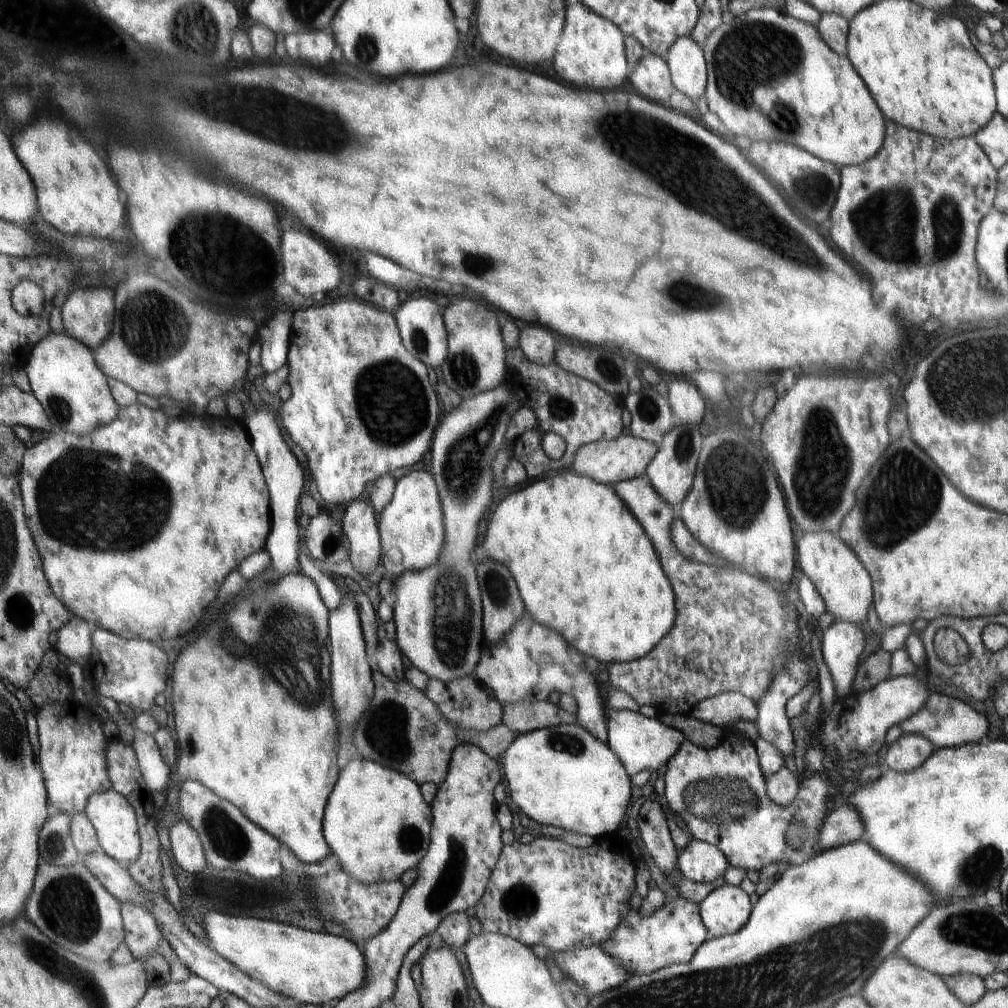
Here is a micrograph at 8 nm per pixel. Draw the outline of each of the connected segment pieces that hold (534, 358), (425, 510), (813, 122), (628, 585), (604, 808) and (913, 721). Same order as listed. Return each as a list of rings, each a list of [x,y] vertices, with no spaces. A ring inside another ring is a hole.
[[[529,323],[520,330],[519,349],[531,362],[548,366],[555,360],[557,339],[558,337],[553,332],[548,332],[546,328]]]
[[[414,470],[395,482],[395,494],[391,504],[378,514],[379,532],[383,540],[384,568],[398,578],[402,573],[430,568],[444,544],[444,514],[440,494],[432,474]]]
[[[771,7],[750,8],[745,14],[735,16],[734,20],[729,24],[720,24],[716,30],[712,30],[706,38],[702,50],[707,62],[707,92],[704,96],[708,102],[709,111],[716,114],[722,126],[726,126],[726,130],[732,132],[734,136],[746,136],[753,142],[777,141],[794,144],[794,146],[800,146],[800,148],[808,150],[809,154],[815,155],[818,159],[822,159],[823,162],[832,162],[832,165],[840,166],[841,168],[844,166],[863,164],[870,158],[875,157],[880,151],[880,148],[882,148],[886,136],[886,119],[884,118],[884,114],[882,114],[880,108],[878,108],[876,100],[872,98],[870,90],[868,90],[862,78],[858,76],[858,72],[854,70],[848,58],[832,51],[831,48],[824,43],[823,36],[819,34],[818,28],[812,26],[812,24],[792,18],[791,15],[785,14],[783,10],[779,11]],[[834,76],[838,77],[836,78],[836,88],[838,88],[838,92],[836,92],[834,98],[830,98],[830,102],[832,102],[832,104],[836,102],[836,104],[834,104],[830,110],[826,110],[826,88],[824,88],[824,86],[818,88],[818,78],[834,78]]]
[[[565,470],[504,498],[488,522],[484,556],[512,570],[512,576],[520,582],[520,594],[524,594],[524,607],[536,622],[556,630],[568,644],[598,662],[624,664],[647,657],[674,626],[674,588],[658,564],[652,540],[620,494],[616,494],[614,485],[596,482],[590,476]]]
[[[558,724],[552,728],[518,734],[516,740],[506,748],[502,762],[510,798],[528,818],[539,824],[591,836],[596,840],[613,839],[618,837],[629,814],[633,813],[628,808],[632,806],[632,776],[628,776],[624,764],[607,742],[602,742],[580,724]]]
[[[934,692],[929,695],[926,704],[916,714],[900,722],[902,733],[920,734],[930,740],[936,748],[950,748],[963,746],[969,743],[978,743],[988,732],[986,718],[970,708],[958,697],[948,697],[945,694]]]

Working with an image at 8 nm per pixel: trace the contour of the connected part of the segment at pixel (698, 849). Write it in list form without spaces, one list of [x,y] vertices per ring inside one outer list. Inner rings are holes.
[[[690,840],[678,853],[678,870],[691,882],[713,882],[728,870],[728,858],[724,852],[708,842]]]

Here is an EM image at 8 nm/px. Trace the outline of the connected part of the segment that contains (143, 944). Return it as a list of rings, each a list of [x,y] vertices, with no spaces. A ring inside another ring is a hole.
[[[134,902],[123,904],[123,918],[127,931],[126,944],[136,960],[148,958],[158,950],[172,962],[178,954],[164,930],[160,928],[158,918],[148,910],[148,906],[140,906]]]

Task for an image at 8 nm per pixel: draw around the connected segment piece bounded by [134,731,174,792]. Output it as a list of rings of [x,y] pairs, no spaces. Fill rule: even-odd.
[[[137,731],[134,744],[144,778],[146,778],[146,786],[152,792],[164,792],[172,782],[174,770],[166,764],[160,752],[159,740],[154,734]]]

